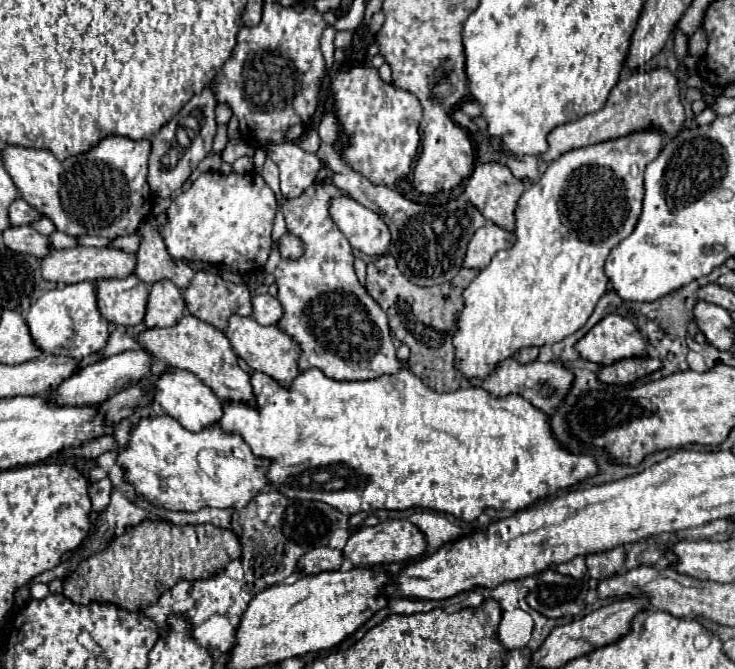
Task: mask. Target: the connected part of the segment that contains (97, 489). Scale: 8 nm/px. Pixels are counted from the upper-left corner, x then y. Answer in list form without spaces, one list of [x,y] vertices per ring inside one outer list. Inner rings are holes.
[[[107,477],[89,485],[89,497],[91,497],[91,505],[95,513],[101,513],[107,509],[109,495],[111,495],[111,481]]]

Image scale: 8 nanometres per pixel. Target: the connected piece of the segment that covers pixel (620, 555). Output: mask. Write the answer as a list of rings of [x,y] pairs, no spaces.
[[[615,547],[611,551],[587,555],[587,569],[593,579],[601,581],[601,579],[607,579],[607,577],[615,575],[617,571],[621,571],[623,561],[625,561],[625,549]]]

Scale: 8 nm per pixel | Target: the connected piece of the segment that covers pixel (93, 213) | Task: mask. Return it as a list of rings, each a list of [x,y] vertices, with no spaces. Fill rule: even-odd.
[[[105,137],[87,153],[57,161],[51,151],[45,149],[27,149],[17,145],[1,147],[1,157],[7,173],[11,175],[19,197],[23,197],[31,207],[41,215],[49,217],[57,231],[63,231],[71,237],[79,235],[99,235],[99,237],[119,237],[133,235],[139,223],[149,215],[153,207],[153,193],[147,185],[147,159],[151,153],[151,141],[133,141],[127,137]]]

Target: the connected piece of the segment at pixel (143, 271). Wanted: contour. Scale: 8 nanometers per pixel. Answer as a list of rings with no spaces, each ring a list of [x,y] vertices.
[[[149,217],[139,227],[141,243],[135,253],[137,263],[135,263],[133,275],[137,275],[147,285],[153,285],[161,279],[171,279],[179,289],[185,289],[189,285],[191,277],[195,275],[195,271],[187,263],[171,259],[157,227],[149,225],[149,221],[153,221],[153,219]]]

